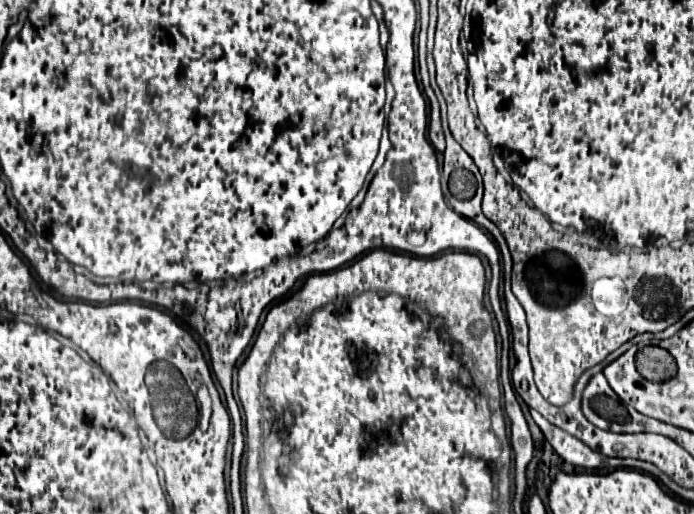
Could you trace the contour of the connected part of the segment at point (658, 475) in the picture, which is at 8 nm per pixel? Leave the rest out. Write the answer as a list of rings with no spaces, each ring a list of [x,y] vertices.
[[[530,410],[534,422],[540,426],[544,438],[552,444],[552,448],[564,458],[564,462],[572,464],[572,466],[580,466],[580,468],[588,468],[588,470],[616,470],[616,468],[636,468],[642,472],[652,474],[660,484],[668,482],[668,478],[652,464],[640,462],[640,460],[628,460],[628,458],[606,458],[604,454],[592,450],[590,446],[586,446],[582,440],[574,438],[568,432],[562,432],[560,428],[556,428],[554,424],[550,424],[542,414],[538,414],[536,410]]]

